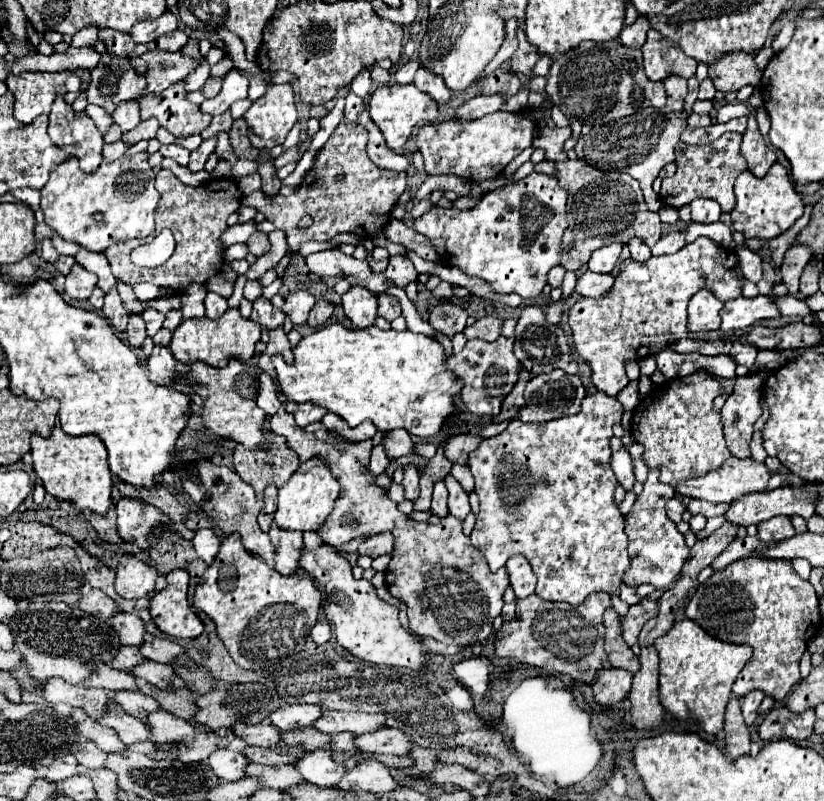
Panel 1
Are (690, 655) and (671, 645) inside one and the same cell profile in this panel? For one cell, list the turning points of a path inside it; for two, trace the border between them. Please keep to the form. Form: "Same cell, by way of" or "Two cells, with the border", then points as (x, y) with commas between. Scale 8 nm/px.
Same cell, by way of (681, 651)

